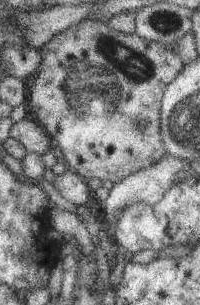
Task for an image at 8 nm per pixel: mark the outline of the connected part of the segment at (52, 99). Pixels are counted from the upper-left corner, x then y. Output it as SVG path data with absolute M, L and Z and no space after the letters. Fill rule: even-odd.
M83 19L52 36L51 40L48 40L38 50L38 53L40 54L40 63L31 84L29 104L31 104L33 114L39 120L39 124L44 128L47 136L57 142L57 146L59 146L59 150L63 154L63 164L66 168L80 174L85 181L90 178L97 178L97 180L101 181L110 180L112 183L118 183L128 174L155 164L166 154L160 133L160 100L164 88L180 73L183 65L182 60L173 51L173 47L168 48L158 42L145 40L134 32L120 33L114 31L105 21Z

